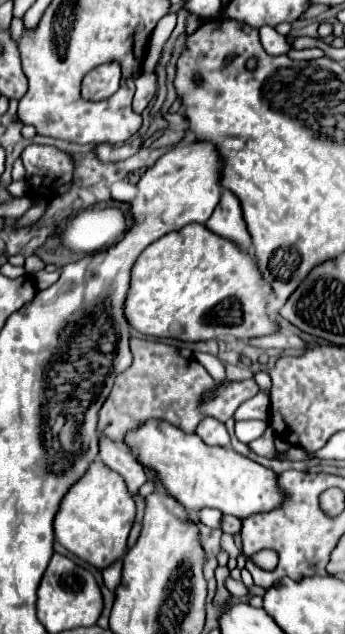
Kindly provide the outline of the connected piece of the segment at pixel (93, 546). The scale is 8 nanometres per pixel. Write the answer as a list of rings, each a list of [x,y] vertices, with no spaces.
[[[100,460],[92,462],[86,476],[64,496],[54,520],[56,540],[80,560],[106,570],[126,554],[128,536],[136,517],[136,505],[120,474],[108,470]]]

